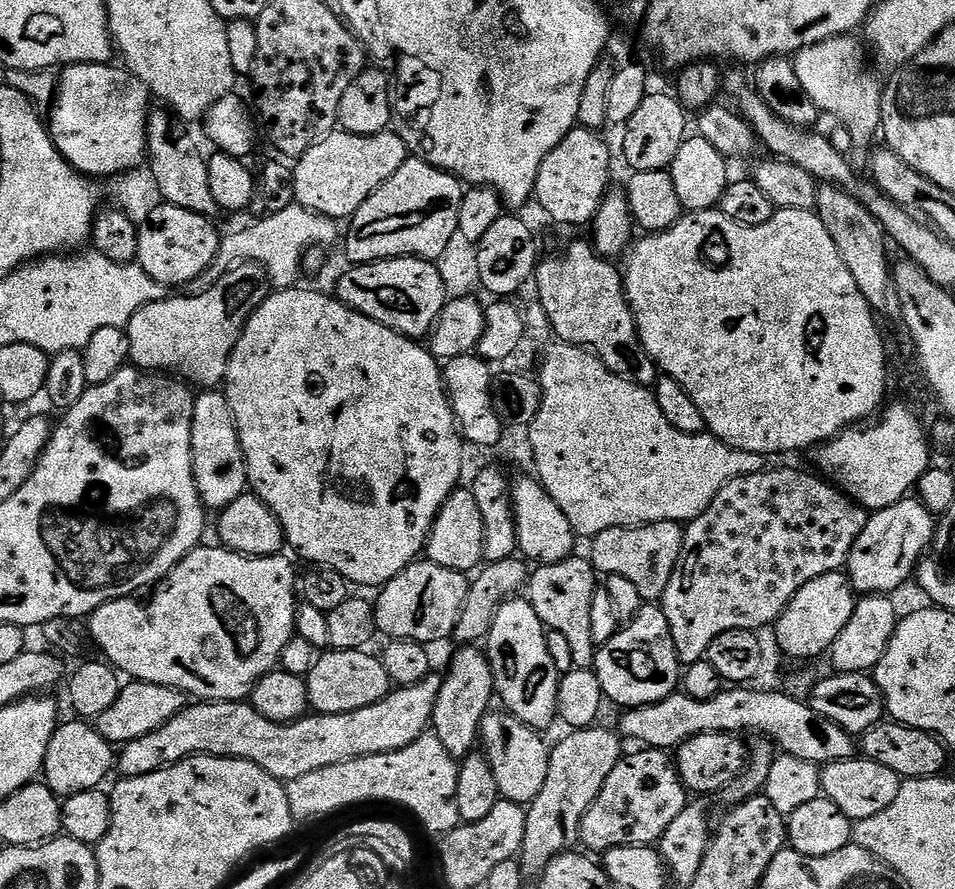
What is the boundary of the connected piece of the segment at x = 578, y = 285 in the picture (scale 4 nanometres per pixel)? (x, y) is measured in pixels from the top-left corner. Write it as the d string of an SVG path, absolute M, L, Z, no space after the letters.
M591 243L572 244L565 252L552 256L549 260L541 259L536 269L534 285L536 296L540 299L540 308L548 319L550 327L556 331L561 345L587 348L608 367L608 371L626 382L652 386L656 383L658 369L654 361L646 354L636 329L636 319L628 304L624 292L624 278L621 269L615 268L611 259L605 258L596 251Z

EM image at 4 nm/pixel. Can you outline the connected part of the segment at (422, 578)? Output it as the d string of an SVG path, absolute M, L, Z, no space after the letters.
M427 558L414 562L379 589L380 597L374 600L376 627L394 640L416 640L425 646L435 640L447 641L462 614L469 583L465 573L446 570Z

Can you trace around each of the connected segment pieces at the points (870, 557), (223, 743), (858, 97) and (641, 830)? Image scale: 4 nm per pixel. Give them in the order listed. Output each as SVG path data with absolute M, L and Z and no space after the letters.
M905 498L894 506L886 506L881 512L871 513L866 522L866 530L858 534L858 542L854 542L850 550L846 565L853 589L860 594L892 594L895 593L895 588L902 587L907 580L911 581L922 557L927 553L924 551L933 547L937 523L937 517L926 510L926 506L918 498Z
M429 674L414 684L406 684L389 691L388 695L362 710L329 716L305 714L289 724L266 718L248 702L238 700L192 702L174 718L170 718L166 726L142 738L134 738L129 744L123 745L118 752L118 768L119 771L120 768L124 771L121 773L125 777L141 776L156 772L160 768L167 768L170 764L177 764L179 760L186 760L190 756L232 756L235 760L254 762L262 766L262 770L266 770L266 774L270 774L276 780L289 782L301 778L304 774L310 774L311 771L334 766L335 763L344 763L362 756L382 755L384 752L399 751L410 746L419 736L429 731L440 684L439 675Z
M852 34L831 36L829 40L818 42L814 46L805 46L795 53L791 61L797 72L802 90L826 117L833 116L835 123L850 130L853 146L856 150L868 148L872 139L880 132L881 85L876 85L872 76L864 73L864 52L861 41Z
M648 748L640 750L644 752L632 752L621 755L620 761L610 770L610 778L602 786L598 798L589 806L584 815L583 822L580 823L579 843L583 845L589 853L603 854L617 848L618 846L652 846L666 834L670 822L682 814L682 810L690 802L690 793L680 781L680 775L676 769L673 757L667 751L659 748Z

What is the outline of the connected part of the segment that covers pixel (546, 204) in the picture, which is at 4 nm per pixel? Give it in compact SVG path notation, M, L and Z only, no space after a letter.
M579 126L572 129L550 154L538 170L535 203L544 207L544 212L556 224L591 225L596 212L610 191L608 179L612 176L612 152L599 131Z

